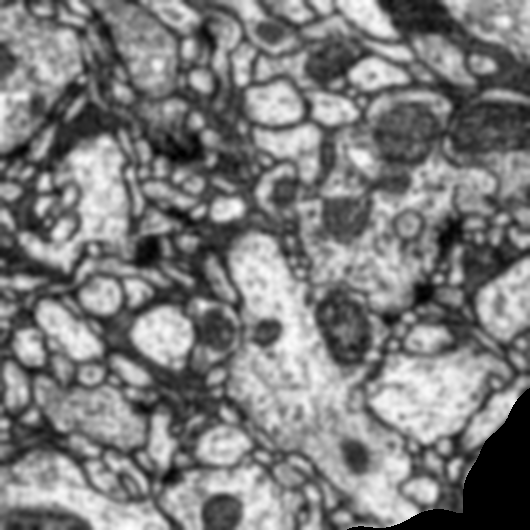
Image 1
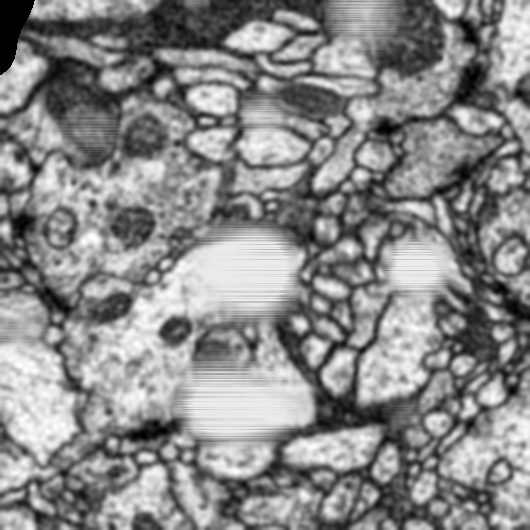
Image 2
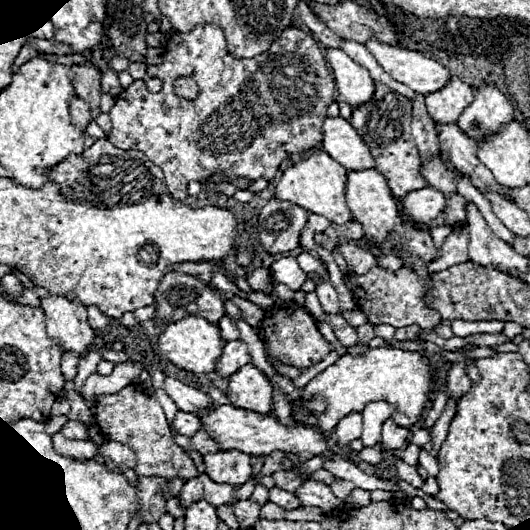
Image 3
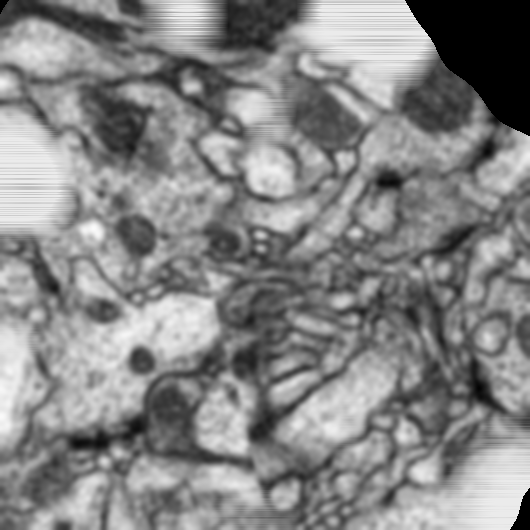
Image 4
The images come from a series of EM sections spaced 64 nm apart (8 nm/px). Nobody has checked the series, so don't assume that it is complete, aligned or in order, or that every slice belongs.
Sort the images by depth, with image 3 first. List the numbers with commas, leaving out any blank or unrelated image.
3, 1, 2, 4

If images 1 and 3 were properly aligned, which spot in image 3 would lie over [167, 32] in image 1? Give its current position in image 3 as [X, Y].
[480, 267]

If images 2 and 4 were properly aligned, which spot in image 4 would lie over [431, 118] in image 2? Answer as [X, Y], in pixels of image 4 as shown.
[432, 179]

